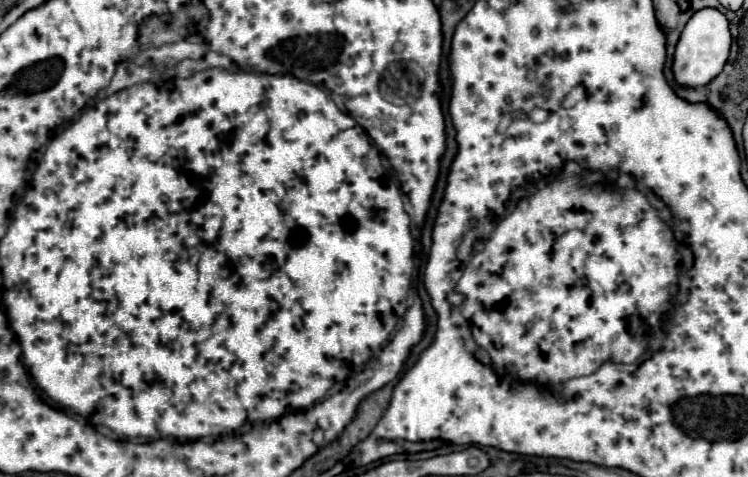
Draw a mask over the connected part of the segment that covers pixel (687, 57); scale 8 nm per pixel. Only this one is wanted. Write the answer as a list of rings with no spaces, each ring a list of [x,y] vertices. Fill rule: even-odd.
[[[701,9],[697,11],[685,25],[681,39],[675,49],[675,61],[673,61],[673,75],[679,85],[685,87],[703,87],[711,79],[715,79],[723,65],[727,63],[731,49],[731,33],[729,33],[729,21],[719,9]]]

